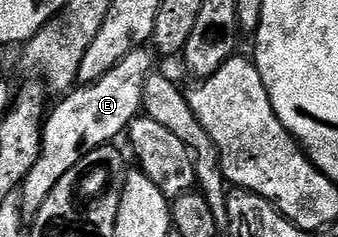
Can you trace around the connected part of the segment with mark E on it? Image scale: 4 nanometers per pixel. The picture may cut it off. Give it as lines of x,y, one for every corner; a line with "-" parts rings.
141,47
125,54
125,58
121,58
121,62
117,62
117,66
113,66
105,78
76,87
60,99
63,101
56,108
54,105
46,113
41,154
37,162
33,162
33,170
29,170
21,185
24,221
35,219
41,206
45,206
45,198
53,194
53,186
57,186
57,182
65,178
65,174
69,174
69,170
77,166
85,154
110,145
122,132
124,135
130,129
132,120
140,115
147,81
152,75
151,67
156,60
147,51
146,47

